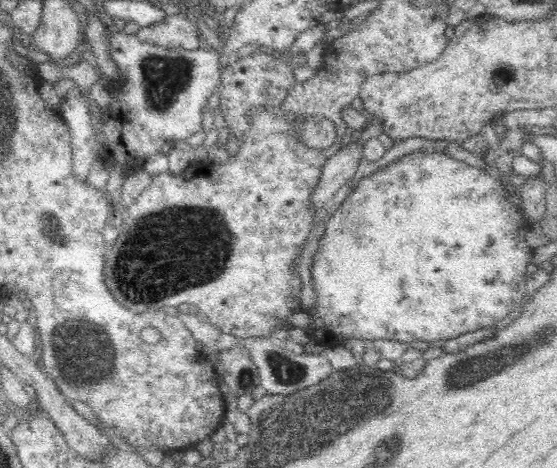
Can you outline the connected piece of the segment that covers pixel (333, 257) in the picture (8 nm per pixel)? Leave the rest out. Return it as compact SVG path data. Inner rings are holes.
M417 150L406 156L390 162L387 166L378 169L369 176L364 176L356 188L347 194L346 200L328 218L326 232L318 238L319 247L314 254L311 274L313 287L316 293L316 305L309 314L310 326L314 326L314 336L325 346L348 338L360 340L393 340L396 342L434 342L434 340L450 340L467 332L491 328L498 320L504 320L520 302L527 299L526 295L526 267L530 263L530 247L527 237L533 233L536 224L523 218L516 206L522 204L519 197L515 200L510 197L505 186L493 173L481 168L468 166L462 160L455 160L446 154L433 150Z

